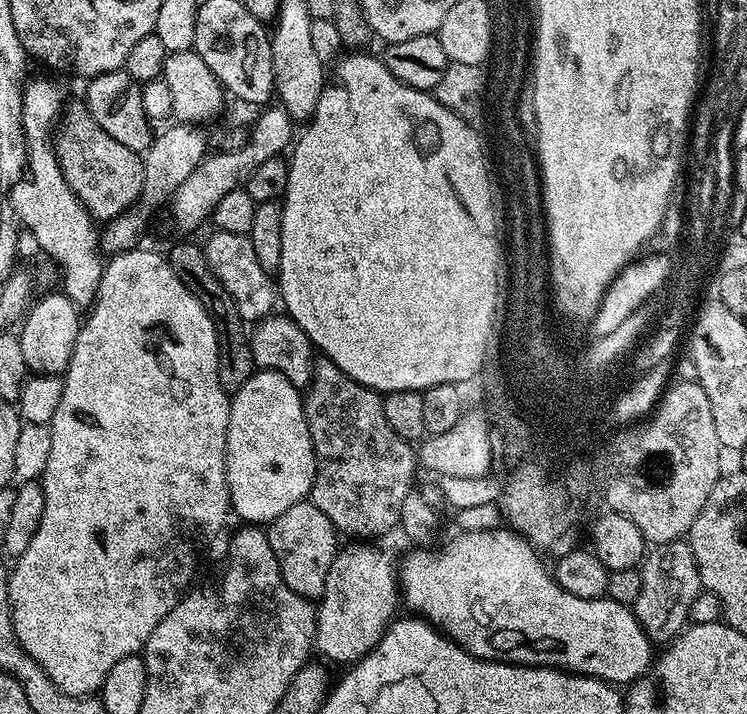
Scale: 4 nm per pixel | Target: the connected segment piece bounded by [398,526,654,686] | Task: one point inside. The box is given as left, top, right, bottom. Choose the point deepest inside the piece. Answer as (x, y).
(488, 591)

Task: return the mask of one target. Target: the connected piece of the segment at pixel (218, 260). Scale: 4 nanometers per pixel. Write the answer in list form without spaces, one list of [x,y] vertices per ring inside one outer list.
[[[219,230],[213,231],[213,233],[213,236],[208,241],[203,241],[202,244],[206,254],[206,262],[210,264],[210,270],[214,274],[214,278],[218,278],[218,282],[222,282],[226,294],[230,294],[238,314],[246,322],[259,322],[273,315],[275,308],[272,307],[278,304],[278,284],[262,266],[262,262],[258,262],[258,254],[254,254],[254,242],[251,235],[230,234]]]

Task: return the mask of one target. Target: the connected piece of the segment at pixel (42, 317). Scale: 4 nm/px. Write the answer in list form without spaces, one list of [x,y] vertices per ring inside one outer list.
[[[56,290],[49,296],[35,301],[24,314],[18,328],[22,358],[26,362],[29,373],[41,376],[60,376],[68,368],[70,358],[74,354],[74,342],[80,333],[82,323],[81,309],[77,308],[63,291]]]

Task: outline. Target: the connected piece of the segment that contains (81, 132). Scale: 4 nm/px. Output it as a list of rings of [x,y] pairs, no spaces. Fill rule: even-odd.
[[[76,102],[71,108],[72,105],[63,113],[54,140],[62,174],[93,220],[114,220],[141,199],[144,190],[141,157],[122,146],[122,142],[114,142],[114,138],[110,138],[110,134],[106,134],[106,130],[102,130],[102,126],[94,122],[83,103]]]

